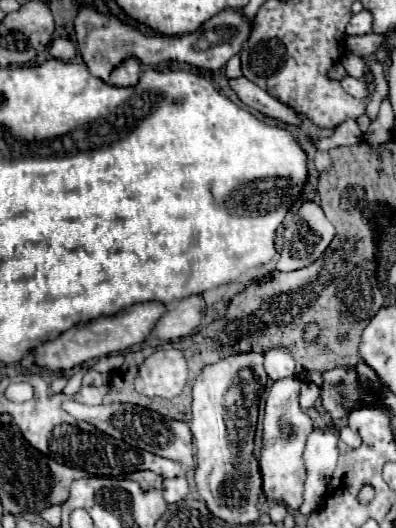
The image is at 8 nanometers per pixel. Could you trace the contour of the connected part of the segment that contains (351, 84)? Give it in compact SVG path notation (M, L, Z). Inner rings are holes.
M344 77L340 83L342 83L342 87L344 87L352 97L356 97L356 99L366 99L366 97L370 95L368 85L362 83L362 81L358 81L358 79L354 79L354 77Z

